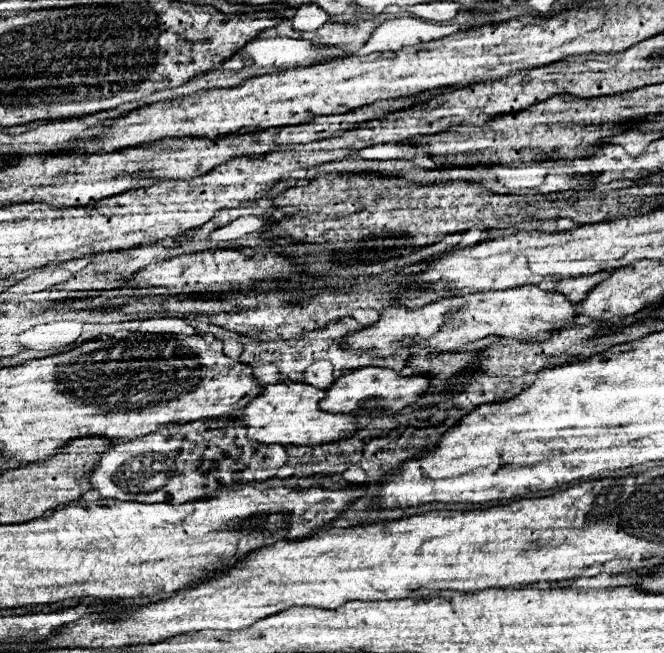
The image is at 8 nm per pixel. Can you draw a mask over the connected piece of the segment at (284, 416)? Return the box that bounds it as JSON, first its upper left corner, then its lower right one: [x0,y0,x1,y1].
[242,382,358,446]

